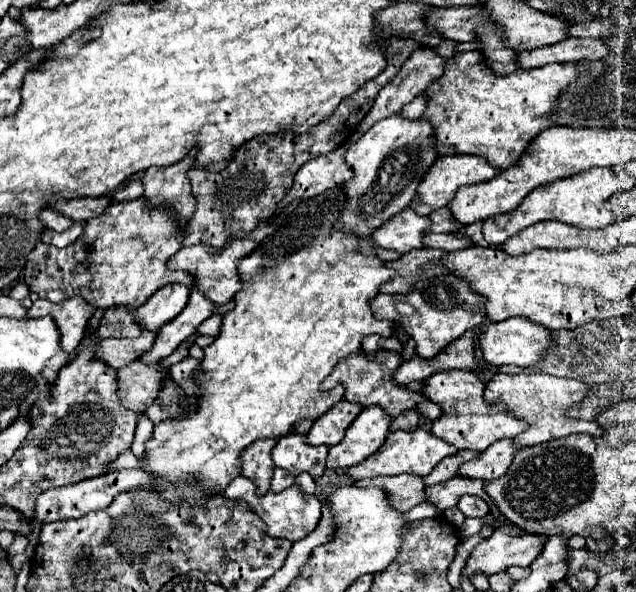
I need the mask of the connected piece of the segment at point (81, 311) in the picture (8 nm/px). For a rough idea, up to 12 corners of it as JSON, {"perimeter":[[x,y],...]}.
{"perimeter":[[81,296],[35,300],[27,316],[53,316],[61,348],[73,352],[95,308]]}

